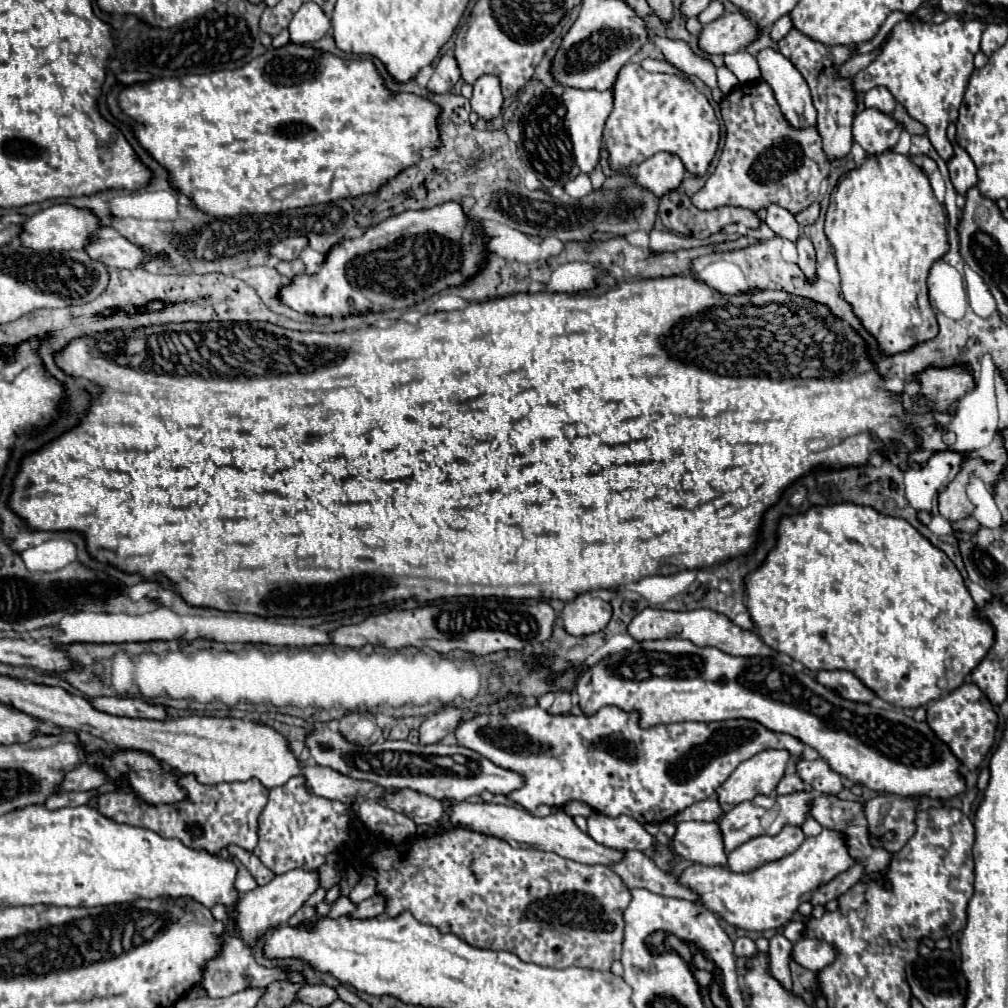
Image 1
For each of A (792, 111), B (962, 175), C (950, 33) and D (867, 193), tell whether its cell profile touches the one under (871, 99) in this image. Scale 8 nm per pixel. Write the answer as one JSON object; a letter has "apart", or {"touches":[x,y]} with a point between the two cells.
{"A":"apart","B":"apart","C":{"touches":[887,89]},"D":"apart"}

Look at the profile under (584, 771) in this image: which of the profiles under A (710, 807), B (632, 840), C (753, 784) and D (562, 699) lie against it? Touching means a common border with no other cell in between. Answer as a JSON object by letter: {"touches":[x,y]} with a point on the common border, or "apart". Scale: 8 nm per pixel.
{"A":{"touches":[691,805]},"B":{"touches":[619,815]},"C":{"touches":[751,757]},"D":{"touches":[557,713]}}

